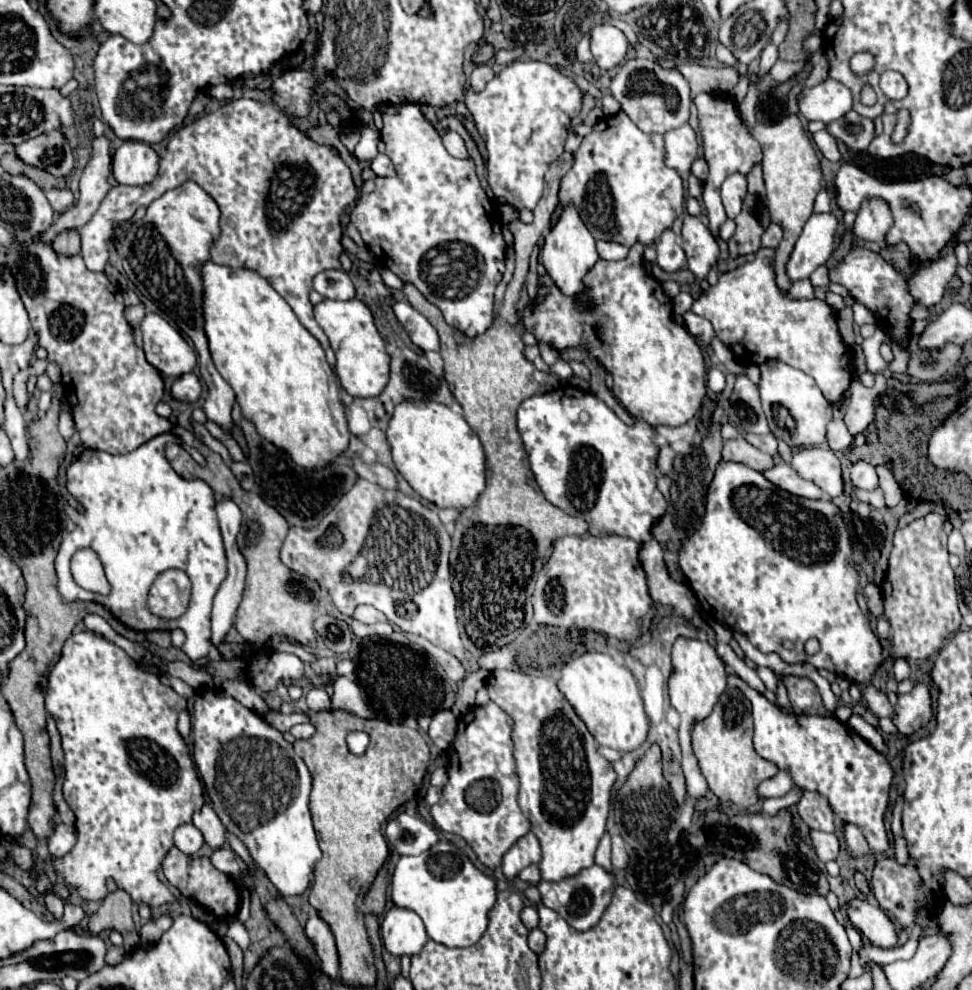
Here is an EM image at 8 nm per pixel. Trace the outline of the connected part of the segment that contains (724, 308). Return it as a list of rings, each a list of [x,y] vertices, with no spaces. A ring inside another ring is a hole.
[[[759,248],[753,262],[719,274],[717,286],[693,302],[693,312],[713,324],[715,334],[741,364],[745,360],[757,366],[767,360],[785,362],[809,374],[823,396],[835,402],[851,384],[851,358],[837,330],[837,314],[825,300],[795,300],[779,290],[773,264],[775,250]]]

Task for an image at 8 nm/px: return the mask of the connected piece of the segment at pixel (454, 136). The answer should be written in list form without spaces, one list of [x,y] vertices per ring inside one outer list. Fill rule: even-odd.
[[[447,132],[443,136],[443,144],[445,144],[445,148],[447,148],[447,152],[451,156],[455,156],[455,158],[469,158],[467,150],[465,150],[465,144],[463,144],[463,140],[461,140],[461,136],[457,132]]]

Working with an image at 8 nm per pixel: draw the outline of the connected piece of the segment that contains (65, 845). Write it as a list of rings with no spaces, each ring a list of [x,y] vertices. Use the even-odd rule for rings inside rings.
[[[59,822],[53,836],[49,838],[49,852],[69,852],[75,844],[73,840],[75,840],[75,830]]]

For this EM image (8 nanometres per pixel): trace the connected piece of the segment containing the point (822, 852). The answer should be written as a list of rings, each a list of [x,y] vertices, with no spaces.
[[[813,830],[813,832],[811,832],[811,840],[813,840],[813,848],[815,848],[817,856],[819,856],[823,862],[837,860],[839,850],[841,850],[841,842],[839,842],[837,834],[827,834],[827,832],[817,832],[817,830]]]

